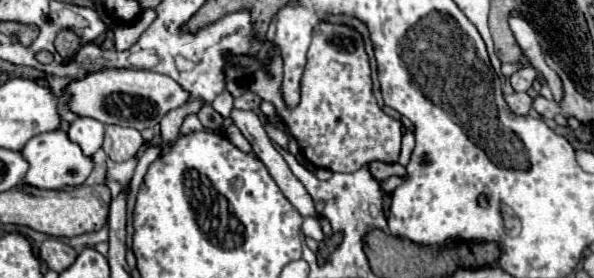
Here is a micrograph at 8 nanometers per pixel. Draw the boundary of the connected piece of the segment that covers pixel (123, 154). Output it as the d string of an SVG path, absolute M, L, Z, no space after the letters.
M119 125L105 127L103 151L109 155L109 159L113 159L117 163L127 161L139 151L141 145L143 145L143 137L137 129L119 127Z

